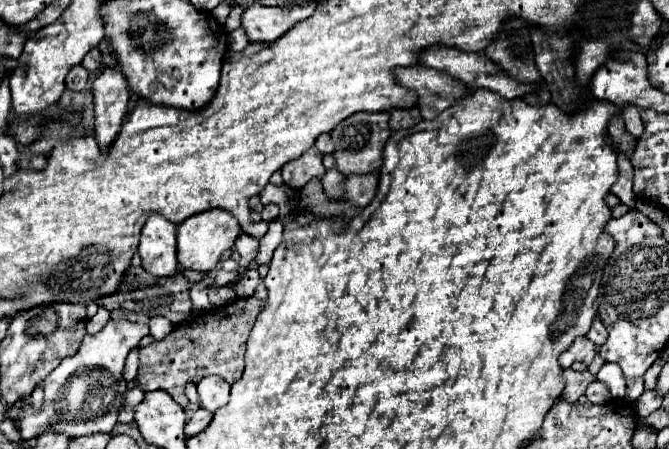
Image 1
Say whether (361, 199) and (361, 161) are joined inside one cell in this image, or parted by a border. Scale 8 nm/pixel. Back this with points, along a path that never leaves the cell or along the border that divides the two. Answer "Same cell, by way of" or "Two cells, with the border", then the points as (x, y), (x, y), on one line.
Two cells, with the border (347, 177), (349, 175), (362, 175), (381, 171)

